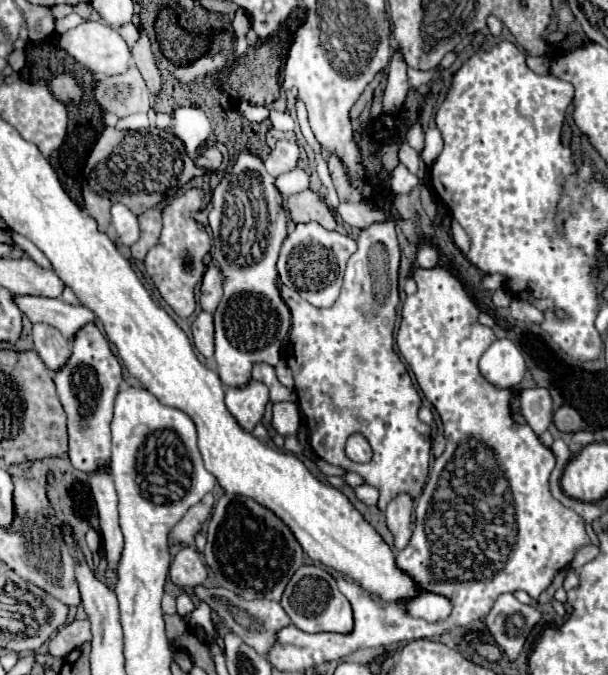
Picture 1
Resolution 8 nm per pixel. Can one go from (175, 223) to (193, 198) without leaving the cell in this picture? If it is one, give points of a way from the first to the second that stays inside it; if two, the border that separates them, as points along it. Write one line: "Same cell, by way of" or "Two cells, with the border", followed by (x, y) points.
Same cell, by way of (186, 213)

